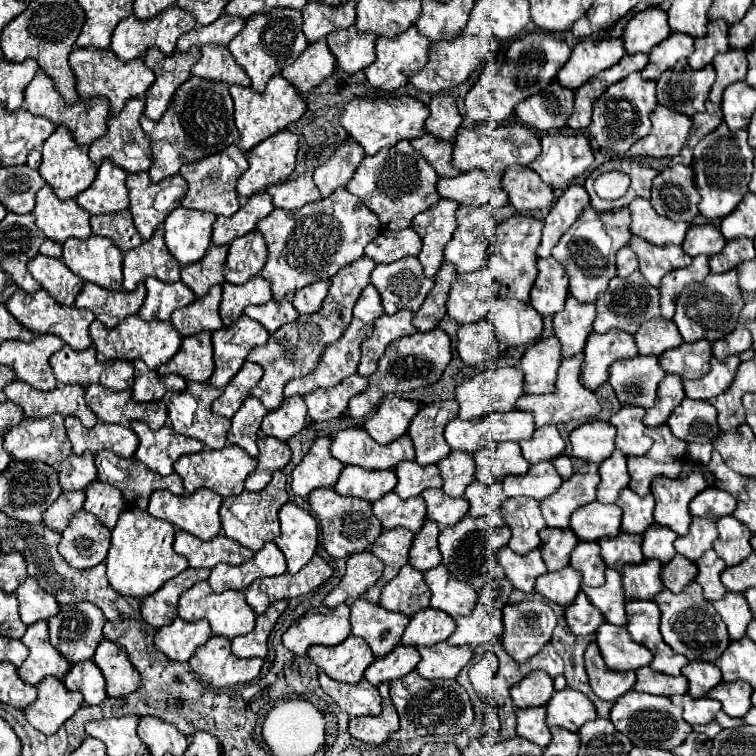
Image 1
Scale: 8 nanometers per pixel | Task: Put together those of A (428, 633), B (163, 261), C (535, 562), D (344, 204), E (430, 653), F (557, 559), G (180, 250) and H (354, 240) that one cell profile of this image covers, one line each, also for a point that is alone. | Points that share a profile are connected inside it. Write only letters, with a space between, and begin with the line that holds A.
A
B
C
D H
E
F
G

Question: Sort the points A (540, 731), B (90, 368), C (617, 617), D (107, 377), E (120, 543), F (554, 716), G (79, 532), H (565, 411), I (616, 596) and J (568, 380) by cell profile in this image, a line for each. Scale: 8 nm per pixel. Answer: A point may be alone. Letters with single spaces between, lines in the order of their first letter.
A
B D
C I
E
F
G
H J

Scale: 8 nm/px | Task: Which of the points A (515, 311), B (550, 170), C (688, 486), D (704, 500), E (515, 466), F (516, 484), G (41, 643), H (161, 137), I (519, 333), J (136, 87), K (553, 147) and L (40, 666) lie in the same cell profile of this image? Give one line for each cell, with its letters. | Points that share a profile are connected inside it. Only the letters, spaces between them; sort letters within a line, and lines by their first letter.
A I
B K
C
D
E
F
G L
H
J

